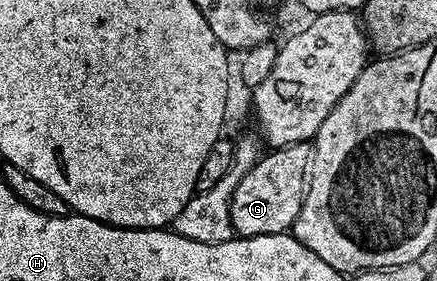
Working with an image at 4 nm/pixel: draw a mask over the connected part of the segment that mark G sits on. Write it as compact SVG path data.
M307 144L287 145L265 152L254 167L242 175L242 183L234 187L234 195L230 199L233 234L237 237L253 237L289 232L304 202L311 160L312 150Z

